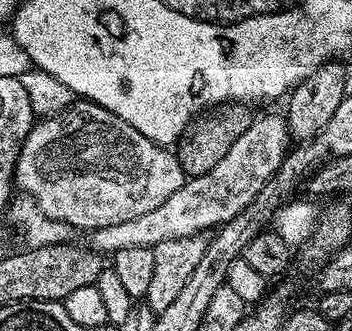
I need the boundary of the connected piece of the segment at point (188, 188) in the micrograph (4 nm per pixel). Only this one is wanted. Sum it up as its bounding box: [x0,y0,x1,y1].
[88,114,290,256]

